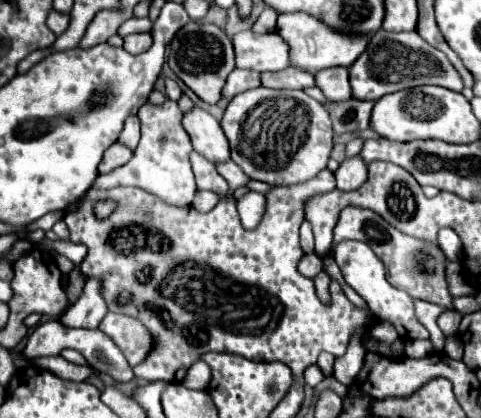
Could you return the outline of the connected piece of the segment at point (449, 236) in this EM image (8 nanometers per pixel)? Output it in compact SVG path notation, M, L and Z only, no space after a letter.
M444 228L440 232L440 246L446 252L448 260L454 260L454 262L460 260L460 238L458 238L458 234L454 230Z

